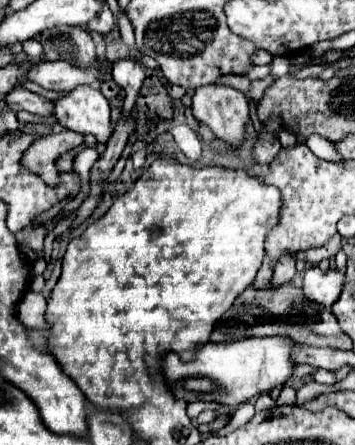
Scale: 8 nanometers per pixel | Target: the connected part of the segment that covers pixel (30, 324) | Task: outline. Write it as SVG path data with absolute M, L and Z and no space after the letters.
M27 292L25 298L19 302L17 318L27 328L33 328L33 330L51 330L51 324L45 318L45 306L47 306L47 302L45 302L43 294Z

